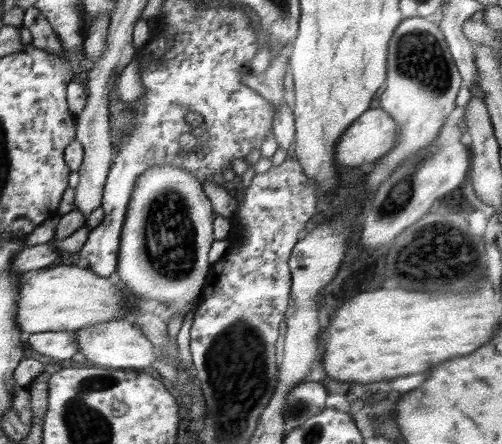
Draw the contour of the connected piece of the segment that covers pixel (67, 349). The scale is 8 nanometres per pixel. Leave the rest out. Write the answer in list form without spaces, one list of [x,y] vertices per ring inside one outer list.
[[[61,330],[34,333],[24,338],[27,352],[37,351],[46,360],[61,363],[69,360],[79,351],[79,344],[75,343],[75,332]]]

